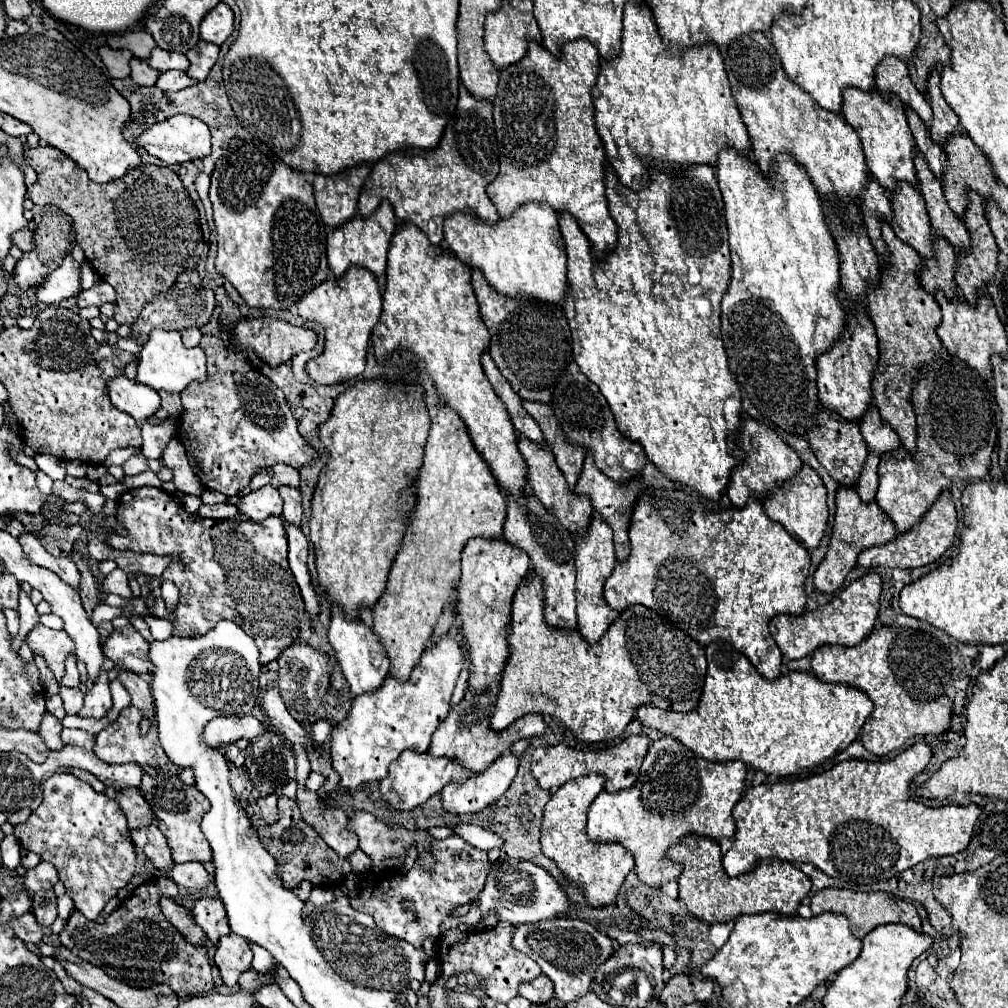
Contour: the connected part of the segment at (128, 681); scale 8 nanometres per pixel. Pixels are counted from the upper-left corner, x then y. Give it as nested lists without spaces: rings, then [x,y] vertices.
[[[129,672],[129,674],[119,674],[117,676],[119,682],[127,688],[127,692],[131,694],[131,706],[139,708],[143,712],[143,720],[141,720],[141,734],[147,736],[149,734],[149,728],[155,724],[155,708],[153,708],[153,700],[151,700],[151,690],[149,690],[149,684]]]

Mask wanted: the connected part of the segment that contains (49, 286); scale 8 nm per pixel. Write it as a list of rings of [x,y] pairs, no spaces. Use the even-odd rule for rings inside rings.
[[[67,256],[59,268],[45,276],[43,284],[35,286],[35,296],[43,304],[59,304],[65,298],[77,296],[79,290],[79,264]]]

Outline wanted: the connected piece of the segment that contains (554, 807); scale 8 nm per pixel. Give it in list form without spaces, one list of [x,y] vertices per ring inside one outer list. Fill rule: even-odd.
[[[591,774],[587,778],[563,784],[547,802],[541,822],[541,850],[547,858],[555,860],[563,876],[577,888],[583,888],[587,906],[601,908],[615,902],[623,880],[633,868],[633,856],[621,844],[593,844],[587,836],[587,810],[597,794],[603,790],[603,776]]]

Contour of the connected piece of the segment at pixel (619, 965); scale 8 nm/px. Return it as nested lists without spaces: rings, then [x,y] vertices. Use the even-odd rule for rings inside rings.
[[[625,944],[625,946],[619,946],[611,958],[607,958],[595,972],[595,982],[591,986],[591,990],[605,1002],[613,1002],[607,994],[607,988],[605,988],[605,980],[611,974],[615,972],[621,972],[621,970],[629,970],[629,968],[639,968],[643,970],[653,988],[655,988],[655,994],[659,994],[663,990],[663,978],[661,978],[661,972],[663,972],[663,954],[657,946],[651,946],[651,948],[643,948],[639,944]]]

